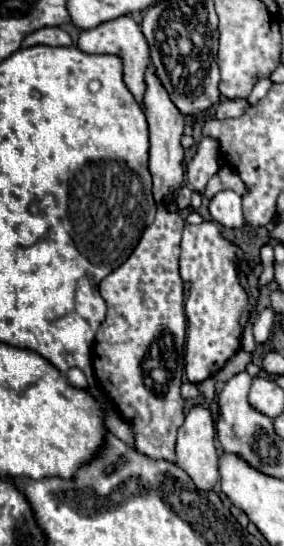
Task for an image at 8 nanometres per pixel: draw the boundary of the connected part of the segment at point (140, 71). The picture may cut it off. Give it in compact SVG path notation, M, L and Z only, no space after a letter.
M120 16L120 18L108 20L104 24L92 28L92 30L82 32L78 38L78 48L82 52L88 52L88 54L116 54L116 56L120 56L124 60L124 82L130 88L130 92L134 94L134 98L138 102L142 100L144 90L146 90L144 72L146 72L148 62L150 62L150 52L146 48L146 40L144 40L140 26L130 16Z

